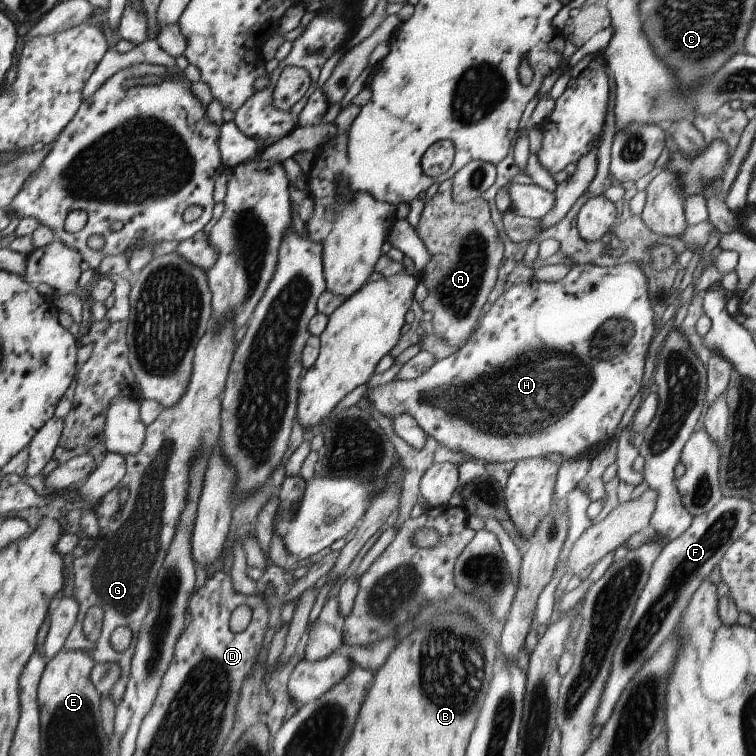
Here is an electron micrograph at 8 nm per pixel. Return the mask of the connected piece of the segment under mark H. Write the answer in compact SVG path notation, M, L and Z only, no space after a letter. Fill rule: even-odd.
M625 262L625 264L608 267L578 264L570 268L567 274L556 283L531 281L527 284L514 284L509 288L504 288L501 296L493 302L493 305L481 318L479 326L469 340L456 352L435 361L435 364L427 372L417 378L393 379L382 385L378 382L377 386L366 388L365 399L370 410L375 409L389 418L395 418L399 414L409 414L421 430L432 436L433 440L453 452L462 452L466 458L482 463L504 463L505 461L514 463L516 460L529 457L544 457L545 454L559 454L561 462L577 459L585 455L585 452L589 452L591 448L604 447L609 440L613 440L625 409L641 387L645 356L654 329L653 309L649 304L647 284L645 284L645 276L641 272L639 262Z

